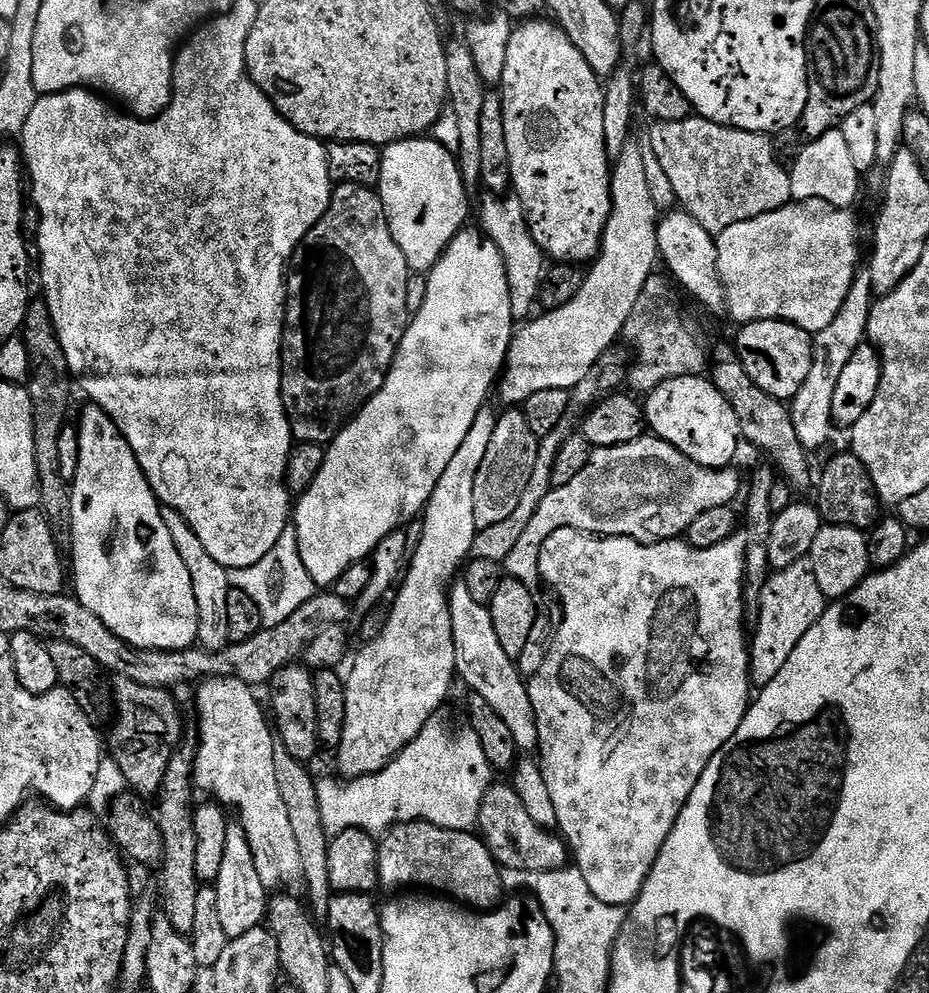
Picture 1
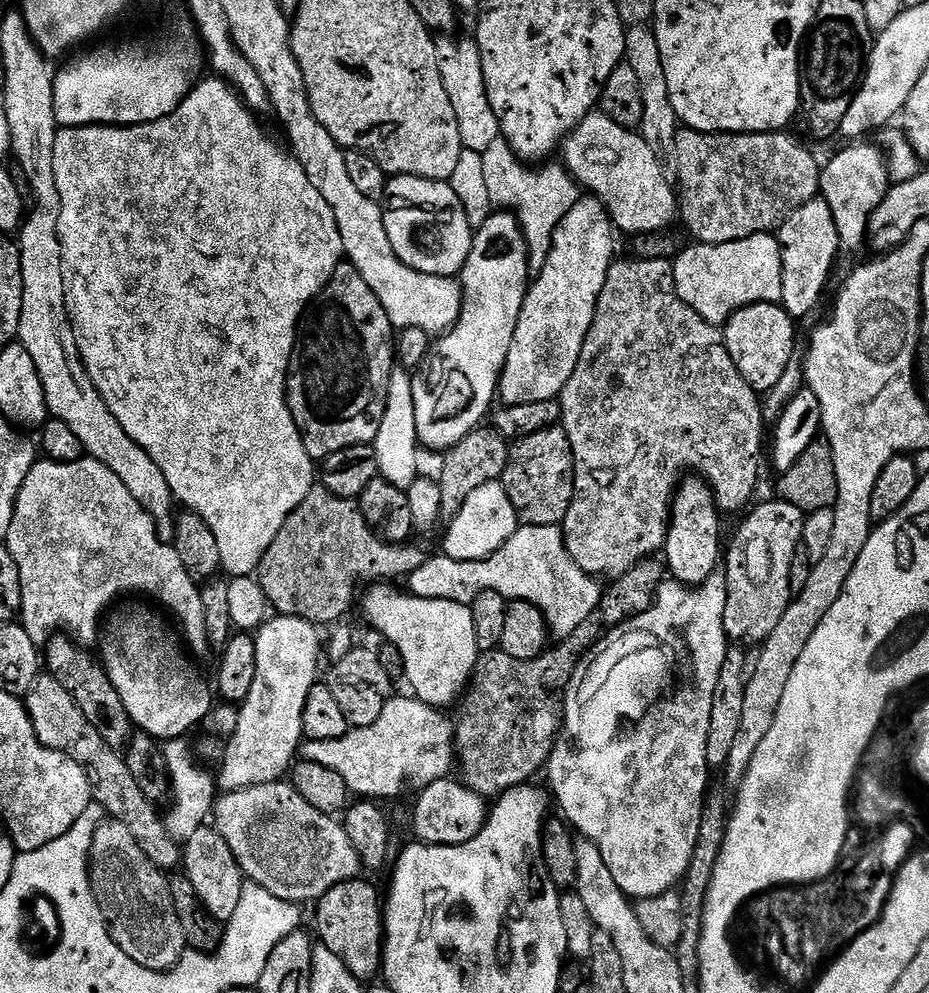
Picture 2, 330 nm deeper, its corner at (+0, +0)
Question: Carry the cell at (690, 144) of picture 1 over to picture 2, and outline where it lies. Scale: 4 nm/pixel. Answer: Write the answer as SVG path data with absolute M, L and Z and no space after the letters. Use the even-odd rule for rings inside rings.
M687 126L677 131L674 153L676 152L678 216L681 221L684 219L683 227L693 241L721 244L750 238L759 232L771 233L795 208L817 199L820 191L821 161L816 161L816 156L810 149L803 148L796 140L791 140L788 134L784 130L699 132Z

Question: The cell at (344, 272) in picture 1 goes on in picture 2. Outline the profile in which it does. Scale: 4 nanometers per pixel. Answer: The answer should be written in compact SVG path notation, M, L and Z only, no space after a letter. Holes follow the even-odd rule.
M342 262L334 270L334 274L326 282L326 286L320 291L316 299L312 301L302 323L298 329L296 347L292 349L292 356L288 360L288 409L302 434L302 442L306 450L311 454L313 461L324 460L330 454L338 450L346 450L346 446L358 446L359 444L372 444L378 434L378 426L382 426L382 414L386 414L386 398L390 390L390 378L394 367L394 329L386 310L382 310L382 302L378 302L378 294L366 286L362 274L352 264Z

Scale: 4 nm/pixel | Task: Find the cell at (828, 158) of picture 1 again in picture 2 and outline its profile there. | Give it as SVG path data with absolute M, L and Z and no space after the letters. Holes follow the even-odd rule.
M817 198L798 206L778 228L780 253L782 254L782 298L779 303L794 318L808 315L820 300L832 263L842 252L840 235L830 214L830 206L823 198Z

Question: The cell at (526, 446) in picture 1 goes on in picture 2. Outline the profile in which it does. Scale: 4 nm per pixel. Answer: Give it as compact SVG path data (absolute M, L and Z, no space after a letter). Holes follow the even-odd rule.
M491 480L484 486L478 486L462 502L456 515L447 521L448 533L444 536L443 555L455 560L484 560L490 554L494 554L502 545L515 534L518 527L518 517L510 498L506 494L503 483L500 480Z

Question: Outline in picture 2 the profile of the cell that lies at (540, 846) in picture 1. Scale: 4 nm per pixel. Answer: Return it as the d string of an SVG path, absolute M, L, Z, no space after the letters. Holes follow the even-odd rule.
M459 779L436 780L432 784L424 784L421 789L416 809L412 812L412 828L416 831L417 841L427 845L458 846L470 842L470 838L479 834L488 821L490 808L485 797L470 790Z

